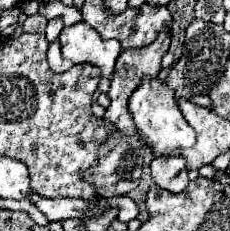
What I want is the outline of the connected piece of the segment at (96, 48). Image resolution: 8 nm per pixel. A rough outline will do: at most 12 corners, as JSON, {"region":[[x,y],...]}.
{"region":[[84,21],[60,33],[62,57],[110,77],[120,41],[102,39]]}

